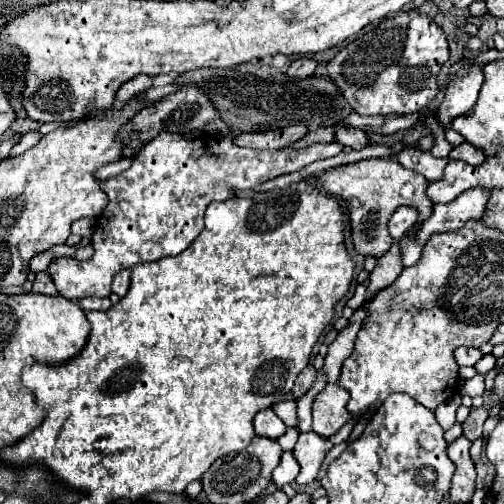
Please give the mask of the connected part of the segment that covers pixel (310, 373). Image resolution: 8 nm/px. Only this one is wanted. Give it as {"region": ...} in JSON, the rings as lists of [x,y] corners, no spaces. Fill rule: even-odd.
{"region":[[[308,364],[306,370],[296,378],[296,384],[294,384],[294,388],[292,388],[292,396],[294,396],[294,398],[304,396],[304,394],[310,390],[314,378],[316,378],[316,368],[314,368],[312,364]]]}

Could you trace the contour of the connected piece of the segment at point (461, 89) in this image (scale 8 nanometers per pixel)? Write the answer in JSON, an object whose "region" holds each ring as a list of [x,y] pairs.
{"region":[[[472,64],[470,68],[458,70],[446,88],[444,102],[438,112],[438,122],[446,126],[456,116],[468,112],[476,104],[482,84],[484,84],[484,70],[480,66]]]}

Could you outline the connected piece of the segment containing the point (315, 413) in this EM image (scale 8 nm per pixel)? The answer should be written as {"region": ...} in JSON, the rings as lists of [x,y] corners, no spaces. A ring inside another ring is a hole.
{"region":[[[326,384],[326,388],[316,396],[312,408],[312,430],[322,438],[330,438],[340,426],[350,420],[346,410],[348,392],[338,384]]]}

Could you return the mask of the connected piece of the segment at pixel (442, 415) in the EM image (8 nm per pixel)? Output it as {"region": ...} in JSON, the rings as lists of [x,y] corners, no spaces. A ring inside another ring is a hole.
{"region":[[[456,394],[450,402],[446,404],[440,404],[440,408],[436,408],[436,418],[438,418],[438,424],[448,430],[456,424],[456,410],[460,406],[460,394]]]}

